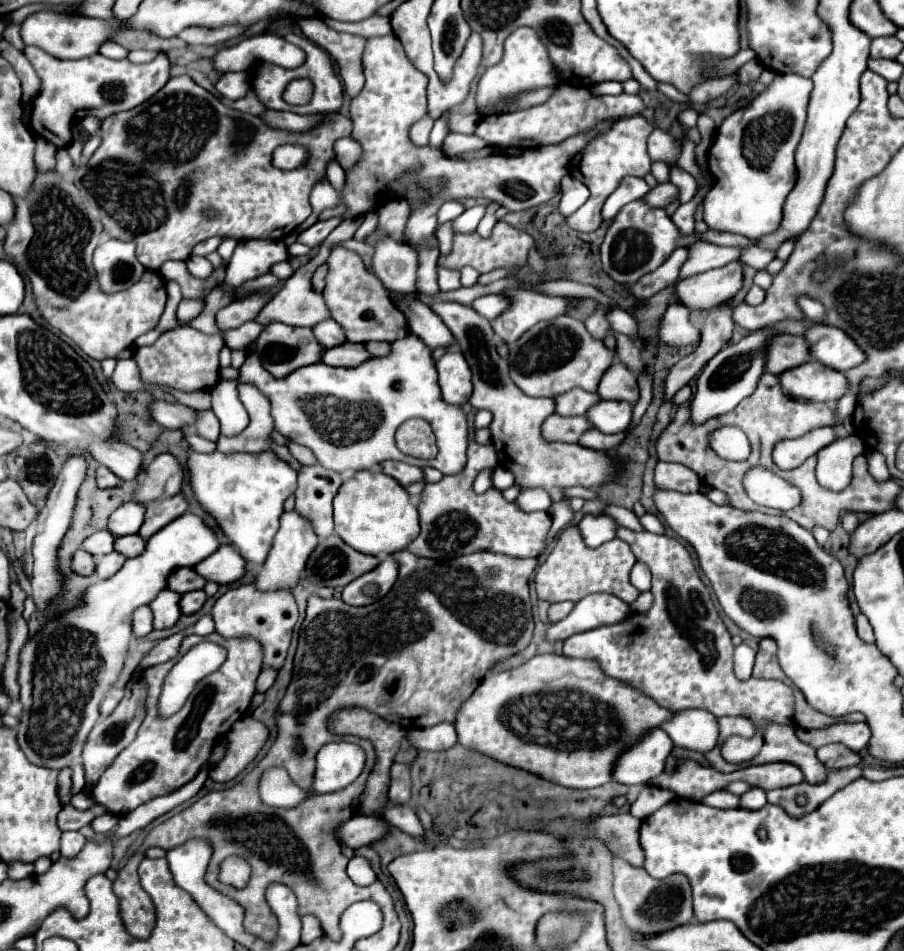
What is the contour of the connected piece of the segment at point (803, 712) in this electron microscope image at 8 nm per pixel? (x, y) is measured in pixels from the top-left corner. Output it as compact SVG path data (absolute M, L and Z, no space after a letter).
M793 688L795 690L795 700L797 700L797 710L795 710L795 722L803 728L803 730L815 730L815 728L825 728L829 724L835 724L835 722L843 722L843 720L849 720L849 722L865 722L865 716L863 714L853 714L849 718L829 718L821 712L817 712L815 708L811 708L807 702L805 702L805 696L801 694L801 690Z

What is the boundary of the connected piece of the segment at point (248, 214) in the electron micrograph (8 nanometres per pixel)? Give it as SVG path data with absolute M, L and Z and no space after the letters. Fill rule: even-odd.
M171 78L145 104L127 112L113 114L101 122L101 146L97 150L105 150L105 160L123 160L139 168L145 176L161 184L165 200L165 220L153 232L131 232L129 226L119 226L121 230L117 230L117 238L131 240L137 244L137 260L147 270L159 270L159 266L165 260L187 260L193 246L211 236L229 236L235 240L267 236L273 238L273 232L281 230L281 234L275 234L275 238L283 238L309 218L309 190L313 188L313 182L317 182L317 178L325 176L327 162L335 158L333 140L349 134L351 120L339 112L323 114L323 120L317 124L317 128L295 134L271 128L263 124L259 116L227 108L225 104L221 104L219 98L209 94L205 88L197 86L191 78ZM285 142L297 142L309 148L311 160L303 168L297 168L293 172L275 168L271 164L271 154L277 146ZM207 208L217 210L217 216L205 218L203 210Z

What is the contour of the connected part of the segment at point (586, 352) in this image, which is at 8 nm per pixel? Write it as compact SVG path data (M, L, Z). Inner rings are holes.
M557 316L547 322L535 324L515 344L509 346L509 376L529 396L563 394L571 388L583 388L595 392L601 374L613 364L615 352L605 348L603 342L595 342L589 336L583 322L573 322L569 316Z

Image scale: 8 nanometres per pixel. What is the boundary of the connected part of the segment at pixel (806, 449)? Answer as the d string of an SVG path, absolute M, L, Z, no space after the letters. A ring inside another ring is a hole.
M817 428L801 438L779 442L773 450L773 460L781 470L793 470L801 466L809 456L817 454L817 450L829 446L833 440L837 440L835 428Z

